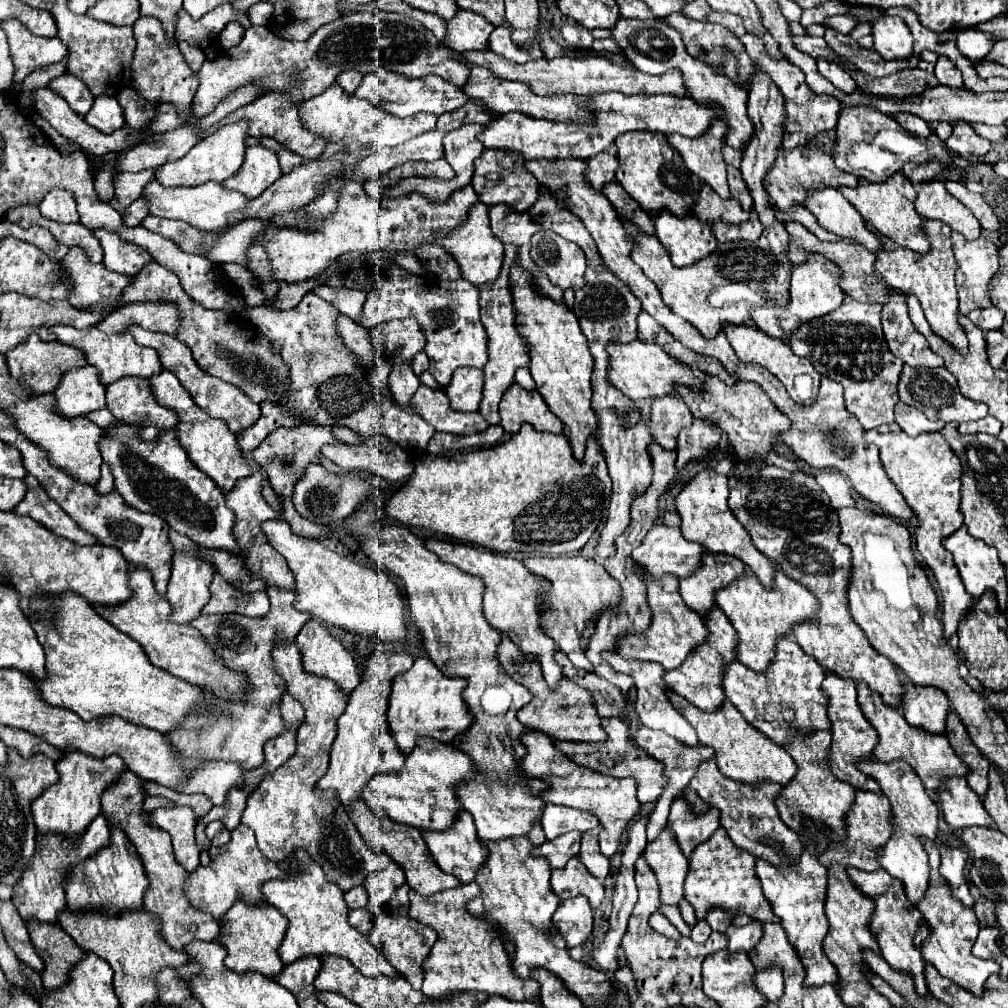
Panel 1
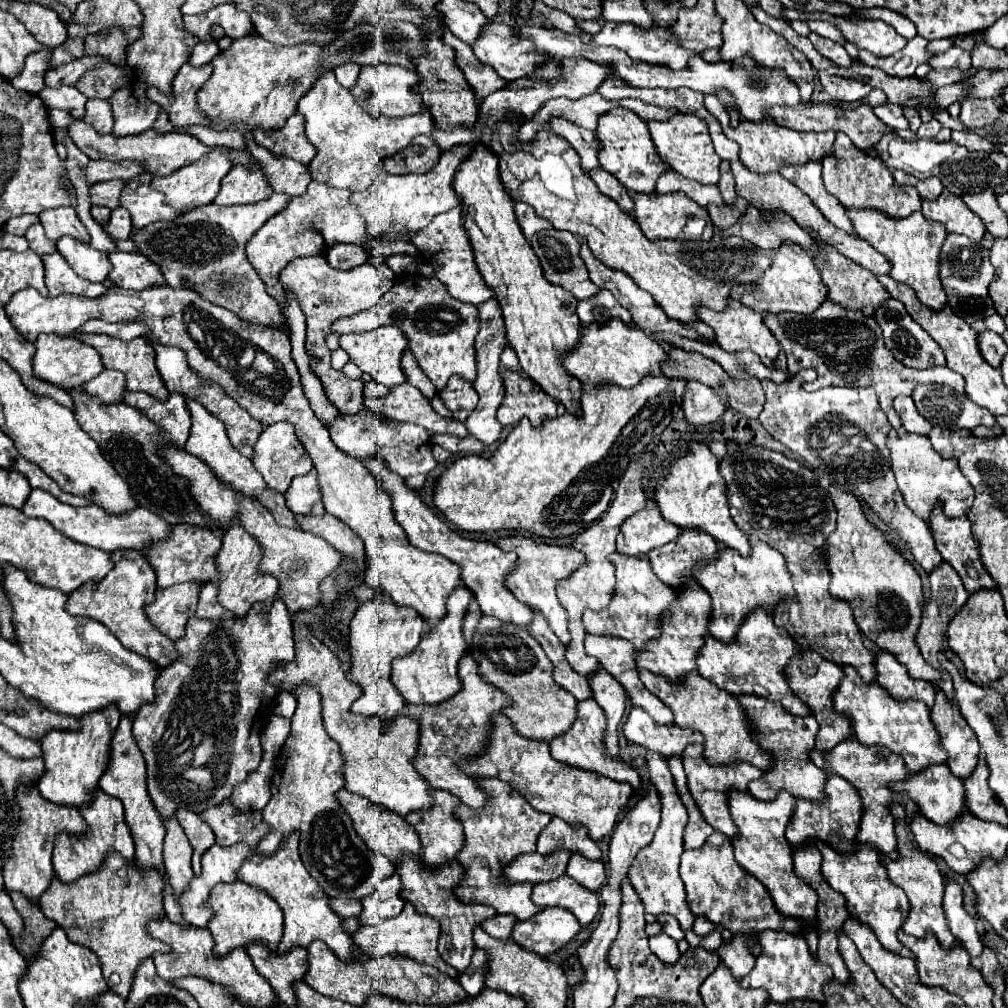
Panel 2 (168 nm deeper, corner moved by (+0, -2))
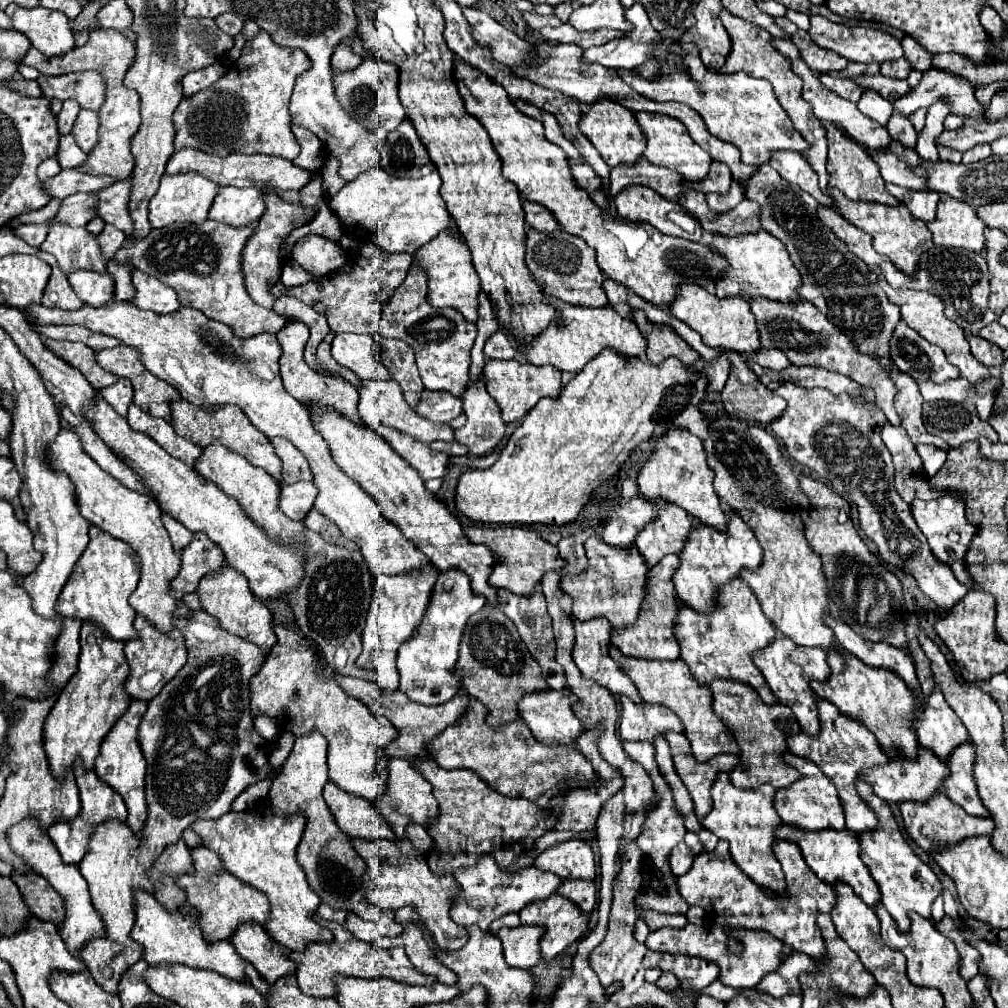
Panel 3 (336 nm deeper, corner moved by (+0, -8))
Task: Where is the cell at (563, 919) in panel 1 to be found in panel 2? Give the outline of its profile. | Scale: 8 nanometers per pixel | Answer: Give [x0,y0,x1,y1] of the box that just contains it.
[511,908,581,958]

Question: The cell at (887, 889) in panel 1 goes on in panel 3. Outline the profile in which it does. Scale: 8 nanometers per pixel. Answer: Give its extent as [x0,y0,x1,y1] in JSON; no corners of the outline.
[779,826,881,908]

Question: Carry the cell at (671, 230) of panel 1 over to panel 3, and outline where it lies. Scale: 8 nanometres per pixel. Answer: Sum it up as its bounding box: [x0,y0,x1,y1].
[613,186,701,240]

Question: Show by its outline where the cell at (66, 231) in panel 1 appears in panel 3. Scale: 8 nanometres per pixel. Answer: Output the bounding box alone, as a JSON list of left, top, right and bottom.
[69,270,113,306]

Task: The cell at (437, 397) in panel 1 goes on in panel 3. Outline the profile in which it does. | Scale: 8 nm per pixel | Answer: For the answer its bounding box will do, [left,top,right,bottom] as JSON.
[359,380,453,442]

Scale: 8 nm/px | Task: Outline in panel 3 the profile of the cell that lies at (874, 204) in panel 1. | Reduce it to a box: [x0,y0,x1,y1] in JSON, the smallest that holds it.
[823,122,895,204]

